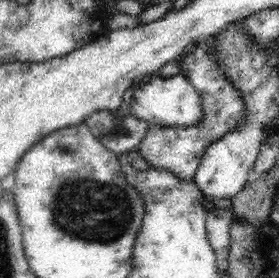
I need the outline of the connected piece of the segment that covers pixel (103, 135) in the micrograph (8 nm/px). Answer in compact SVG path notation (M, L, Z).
M98 110L90 114L84 123L93 136L110 151L120 155L132 151L145 138L151 124L125 112L118 116L115 111Z

